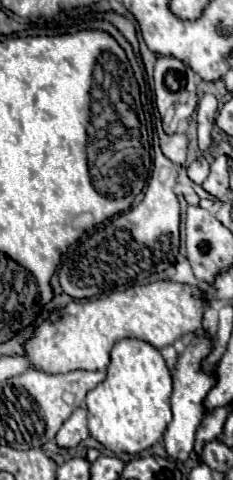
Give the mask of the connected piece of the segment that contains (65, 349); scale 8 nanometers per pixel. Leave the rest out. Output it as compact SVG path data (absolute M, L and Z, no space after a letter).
M174 281L130 285L108 295L104 293L98 299L72 301L34 331L34 337L26 343L26 357L46 373L68 373L76 369L106 371L110 349L116 341L132 337L150 343L154 349L174 345L176 339L200 329L206 307L208 301L200 287Z

